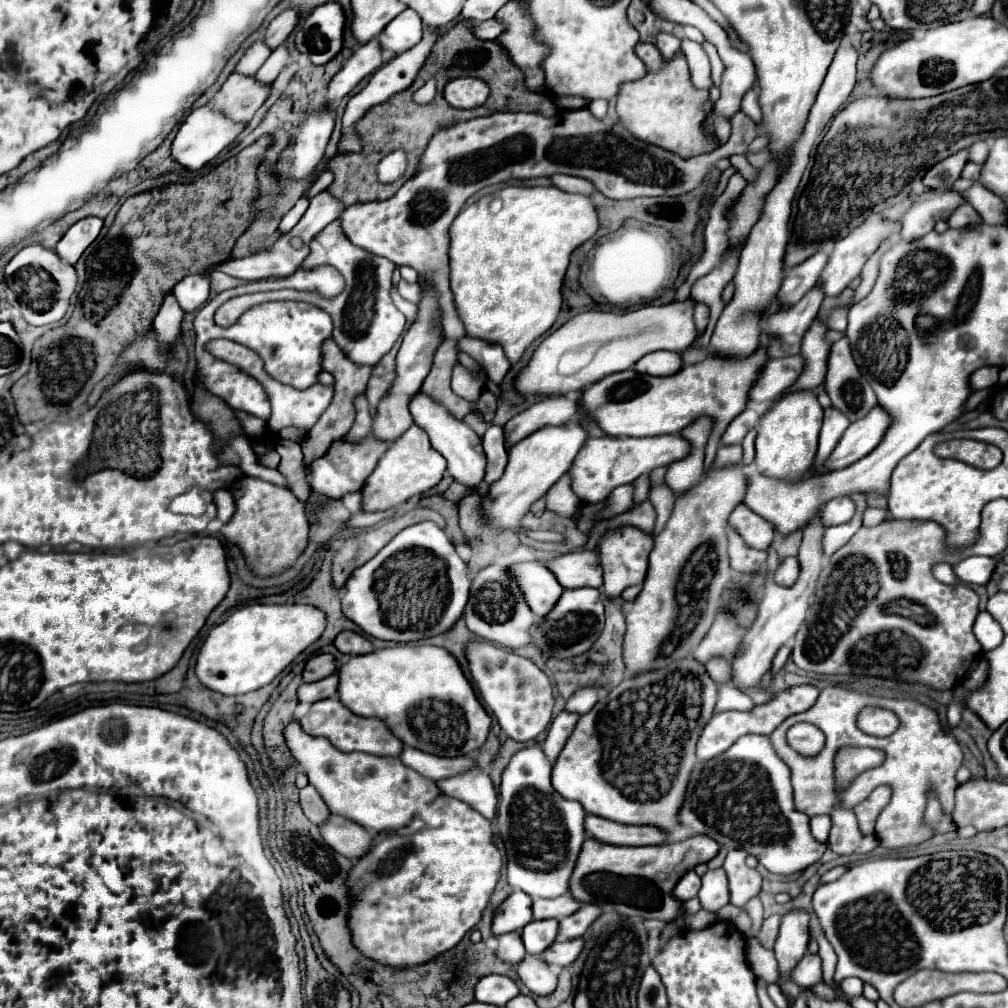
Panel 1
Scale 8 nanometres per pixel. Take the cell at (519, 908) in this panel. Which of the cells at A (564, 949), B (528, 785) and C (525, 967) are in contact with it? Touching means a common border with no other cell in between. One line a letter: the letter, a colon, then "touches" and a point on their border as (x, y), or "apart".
A: apart
B: touches (522, 891)
C: apart

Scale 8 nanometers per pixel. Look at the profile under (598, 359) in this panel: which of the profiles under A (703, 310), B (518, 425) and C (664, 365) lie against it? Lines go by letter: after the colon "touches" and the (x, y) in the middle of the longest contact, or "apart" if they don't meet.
A: touches (694, 321)
B: touches (557, 395)
C: touches (652, 352)

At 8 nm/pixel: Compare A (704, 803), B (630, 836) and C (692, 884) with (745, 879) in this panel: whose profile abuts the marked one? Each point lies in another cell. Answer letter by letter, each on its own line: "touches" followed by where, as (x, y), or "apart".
A: touches (739, 848)
B: apart
C: apart

